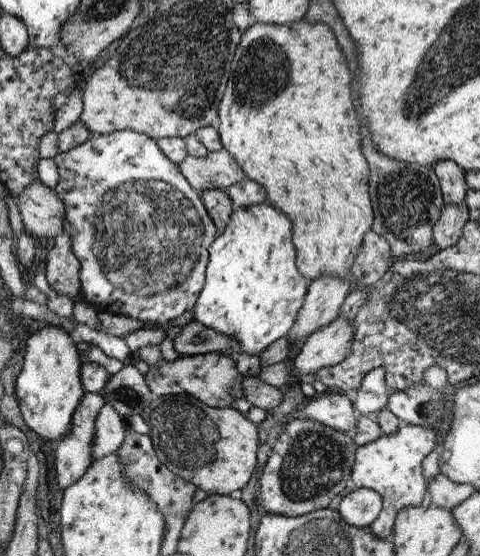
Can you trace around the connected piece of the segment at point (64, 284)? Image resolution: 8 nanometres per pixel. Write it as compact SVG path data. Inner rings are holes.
M64 230L54 237L54 244L47 250L44 274L51 290L82 302L79 293L79 268L77 259L71 253L70 239Z

